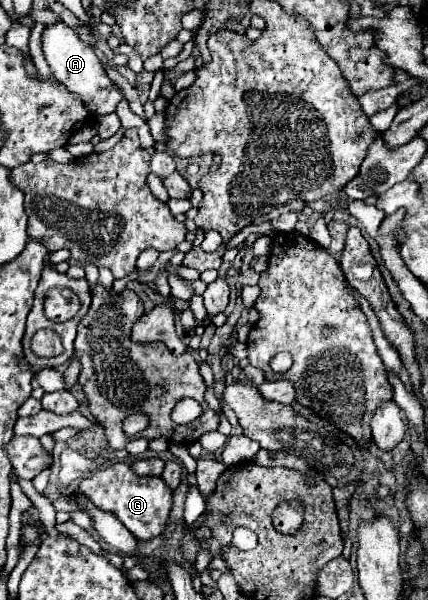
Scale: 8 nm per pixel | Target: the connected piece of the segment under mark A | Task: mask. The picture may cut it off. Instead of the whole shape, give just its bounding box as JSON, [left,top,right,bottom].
[44,23,122,117]

